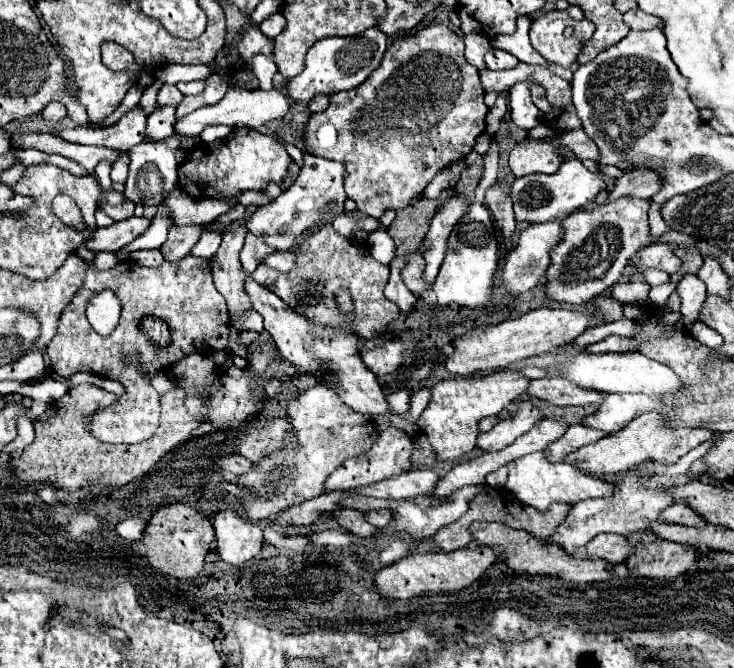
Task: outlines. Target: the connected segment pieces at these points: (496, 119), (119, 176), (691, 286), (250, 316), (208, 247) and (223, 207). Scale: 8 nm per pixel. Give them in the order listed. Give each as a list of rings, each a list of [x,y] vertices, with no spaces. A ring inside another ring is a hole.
[[[503,92],[498,94],[496,103],[493,107],[489,108],[489,111],[486,115],[486,131],[490,135],[494,135],[500,128],[500,121],[507,112],[507,100],[506,96],[508,92]]]
[[[120,155],[114,165],[112,165],[112,181],[114,183],[124,183],[126,181],[126,169],[128,169],[128,155]]]
[[[684,275],[678,283],[676,293],[681,297],[682,319],[676,323],[676,329],[690,331],[693,322],[699,320],[699,314],[706,300],[706,286],[698,275]]]
[[[254,309],[243,314],[244,316],[231,322],[230,327],[236,331],[257,331],[264,330],[263,318]]]
[[[202,232],[200,239],[192,248],[191,254],[200,258],[211,258],[216,254],[221,240],[221,235],[216,232]]]
[[[176,189],[166,199],[166,205],[170,207],[174,225],[208,225],[216,217],[228,213],[234,209],[232,199],[218,199],[218,197],[206,197],[206,199],[190,199],[184,191]]]

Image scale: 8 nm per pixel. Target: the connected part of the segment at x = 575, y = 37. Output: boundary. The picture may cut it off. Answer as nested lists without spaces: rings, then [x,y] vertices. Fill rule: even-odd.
[[[550,11],[532,21],[530,41],[534,49],[562,67],[570,67],[582,51],[582,41],[590,41],[594,25],[588,19],[574,21],[566,11]],[[572,27],[572,37],[564,35],[564,29]]]

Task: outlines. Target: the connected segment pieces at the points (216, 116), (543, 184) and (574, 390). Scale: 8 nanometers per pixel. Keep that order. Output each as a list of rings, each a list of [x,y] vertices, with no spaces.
[[[230,87],[220,103],[196,109],[194,113],[186,115],[184,119],[176,121],[174,131],[176,131],[176,135],[198,137],[206,125],[214,125],[214,123],[222,123],[222,125],[228,125],[228,127],[252,127],[252,129],[258,129],[260,125],[264,125],[264,123],[268,123],[272,119],[282,119],[290,111],[290,107],[292,107],[292,103],[288,101],[288,97],[282,91],[276,91],[276,89],[270,89],[270,91],[262,91],[262,89],[246,91],[246,89],[240,89],[240,87]]]
[[[574,159],[574,161],[564,161],[560,165],[560,169],[552,175],[544,175],[544,173],[534,173],[534,175],[526,175],[514,181],[510,197],[514,201],[514,213],[516,213],[516,221],[528,221],[528,223],[546,223],[546,221],[554,221],[554,219],[564,219],[566,215],[582,209],[586,203],[594,201],[594,197],[606,189],[606,181],[584,167],[582,161]]]
[[[532,379],[530,381],[530,387],[526,389],[528,395],[532,397],[540,397],[540,399],[546,399],[554,405],[560,405],[560,407],[568,407],[568,405],[590,405],[590,403],[596,403],[594,401],[594,395],[602,397],[600,393],[596,391],[586,391],[586,389],[580,389],[564,379]]]

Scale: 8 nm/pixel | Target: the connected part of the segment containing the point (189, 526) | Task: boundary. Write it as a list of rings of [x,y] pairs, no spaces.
[[[172,503],[172,505],[162,505],[150,517],[150,523],[146,525],[142,539],[136,541],[132,549],[136,555],[146,557],[150,565],[156,567],[158,571],[178,579],[192,579],[202,571],[204,557],[210,551],[214,539],[216,533],[212,521],[204,513],[186,503]]]

